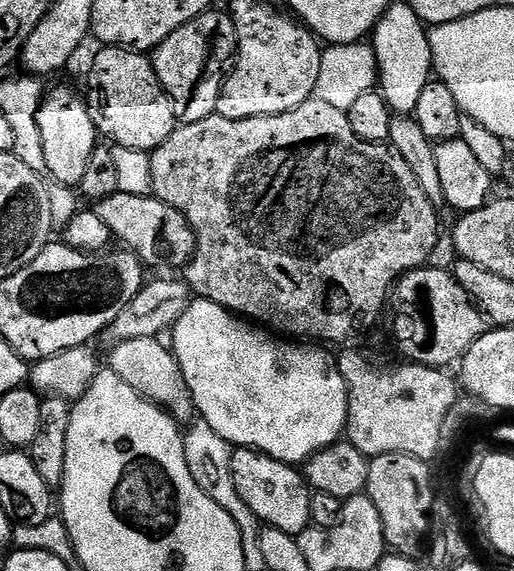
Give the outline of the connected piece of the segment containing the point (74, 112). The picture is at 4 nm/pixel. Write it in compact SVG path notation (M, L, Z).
M55 88L52 92L50 89L44 95L42 104L39 105L39 129L45 150L47 176L68 186L79 186L88 169L90 156L97 147L97 133L93 126L93 118L89 118L86 99L80 93L78 96L71 88Z

